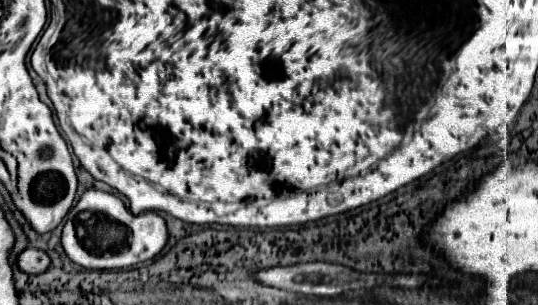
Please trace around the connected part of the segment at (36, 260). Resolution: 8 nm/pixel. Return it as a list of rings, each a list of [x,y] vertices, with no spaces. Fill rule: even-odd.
[[[26,248],[18,254],[18,260],[16,260],[18,268],[26,274],[40,274],[44,272],[48,266],[50,266],[50,258],[46,256],[46,252],[42,250],[36,250],[36,248]]]

